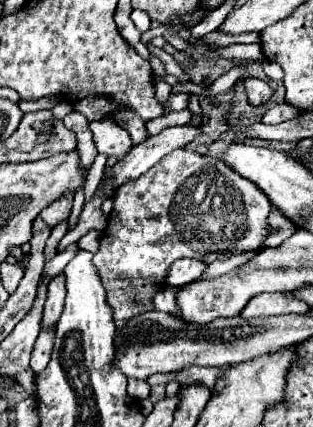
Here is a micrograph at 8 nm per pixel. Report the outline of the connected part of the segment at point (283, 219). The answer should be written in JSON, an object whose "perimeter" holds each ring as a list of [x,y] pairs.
{"perimeter":[[[273,206],[273,210],[271,210],[267,220],[269,220],[269,226],[273,228],[273,244],[275,246],[279,246],[289,236],[293,236],[293,232],[297,230],[295,224],[291,220],[287,220],[287,216],[283,216],[283,212],[277,206]]]}

